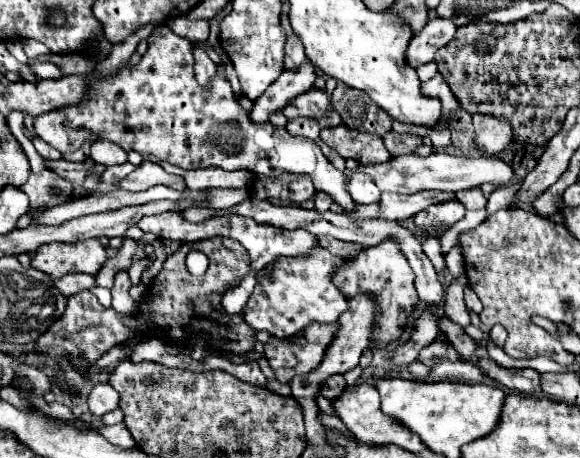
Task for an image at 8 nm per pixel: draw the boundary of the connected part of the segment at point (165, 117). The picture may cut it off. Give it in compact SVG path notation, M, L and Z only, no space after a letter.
M166 25L156 27L148 37L148 51L144 53L142 61L136 67L124 65L120 75L106 79L106 81L92 81L92 91L86 103L78 107L62 107L50 113L44 113L34 119L36 135L42 137L46 143L56 147L62 155L72 153L82 147L88 139L108 139L120 145L126 153L136 151L140 155L152 157L156 161L168 161L182 169L200 169L200 167L222 167L226 171L232 169L248 169L256 175L266 175L270 179L280 177L286 173L304 173L310 175L314 187L318 191L328 193L334 203L338 203L344 213L354 213L356 201L348 193L348 181L342 171L338 171L320 151L320 147L312 139L294 137L288 133L286 127L274 127L272 123L254 125L248 119L248 113L240 109L236 97L230 89L230 83L224 77L214 77L210 87L200 87L194 77L193 44L187 39L170 31Z

